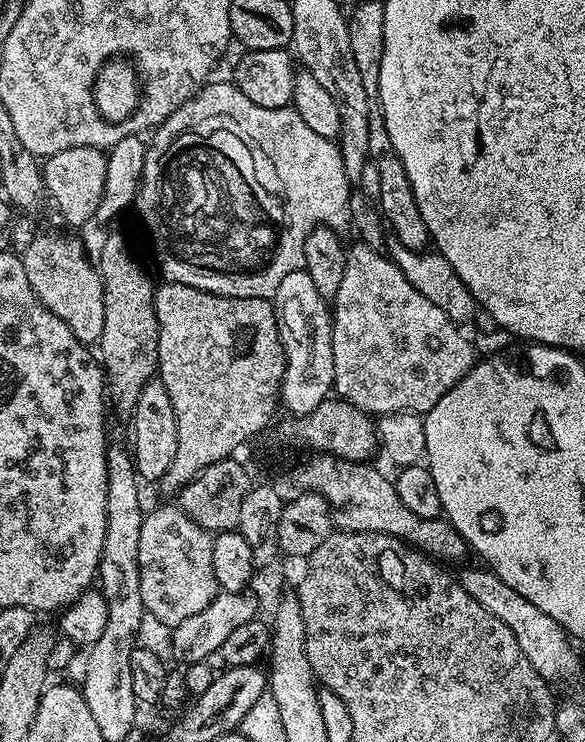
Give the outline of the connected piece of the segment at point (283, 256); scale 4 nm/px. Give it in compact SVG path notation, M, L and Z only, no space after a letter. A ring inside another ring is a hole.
M216 84L209 92L203 91L197 91L191 99L169 114L162 125L163 135L165 139L170 139L179 130L199 128L201 120L225 116L225 119L231 119L243 127L248 135L256 137L264 145L264 149L272 153L290 194L288 200L294 212L288 214L294 224L300 224L300 228L288 228L282 246L276 250L276 253L280 252L280 260L296 260L296 248L300 248L300 240L306 242L306 234L310 234L319 224L339 229L339 224L344 220L350 185L346 178L346 166L342 166L342 154L337 141L322 138L322 134L314 134L314 130L310 130L310 126L302 122L295 108L258 106L250 102L250 98L246 98L246 94L238 86L232 85L231 88L228 84Z

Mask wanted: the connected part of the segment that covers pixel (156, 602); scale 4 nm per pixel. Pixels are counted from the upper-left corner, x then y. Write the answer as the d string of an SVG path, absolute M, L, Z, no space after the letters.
M175 503L164 504L143 517L141 538L138 539L138 566L145 613L155 616L160 623L175 626L210 606L218 593L212 561L212 537L213 533L198 526L198 522L194 522Z

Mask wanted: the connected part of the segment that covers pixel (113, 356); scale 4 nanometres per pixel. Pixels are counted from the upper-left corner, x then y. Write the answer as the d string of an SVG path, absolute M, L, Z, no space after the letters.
M108 236L104 240L104 245L100 248L100 264L98 260L98 271L100 274L100 280L104 283L104 325L102 326L102 334L98 341L98 349L100 348L100 356L98 352L98 360L102 365L106 373L106 392L110 397L110 404L117 408L118 411L124 412L124 414L130 414L136 409L136 403L138 402L138 394L142 392L142 386L146 386L148 380L153 379L157 375L158 369L156 363L158 362L158 322L156 321L156 306L154 303L154 283L148 277L148 272L139 264L138 261L132 257L132 252L128 249L128 244L120 236Z

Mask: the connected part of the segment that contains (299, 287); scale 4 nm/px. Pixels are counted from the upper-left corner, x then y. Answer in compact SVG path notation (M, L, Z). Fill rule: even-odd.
M298 271L286 275L274 297L276 309L276 325L280 341L284 347L284 381L280 387L280 398L283 407L293 412L293 417L305 416L310 410L329 399L335 382L334 350L331 349L332 340L332 313L326 298L318 294L318 286L310 279L306 271Z

